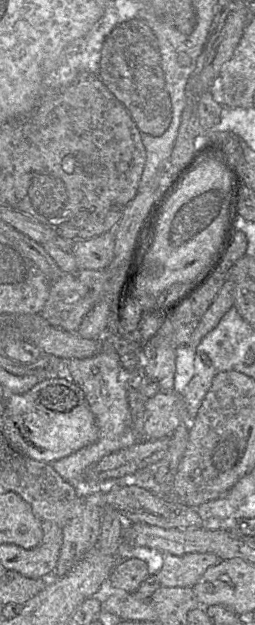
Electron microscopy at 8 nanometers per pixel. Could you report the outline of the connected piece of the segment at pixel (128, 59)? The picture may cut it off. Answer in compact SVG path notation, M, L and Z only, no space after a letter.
M140 18L117 25L101 49L99 78L125 106L141 133L161 136L172 119L172 104L165 86L158 41L150 26Z

